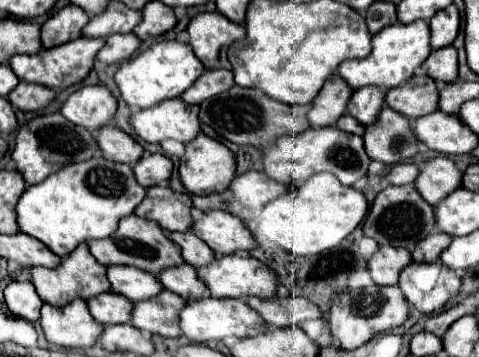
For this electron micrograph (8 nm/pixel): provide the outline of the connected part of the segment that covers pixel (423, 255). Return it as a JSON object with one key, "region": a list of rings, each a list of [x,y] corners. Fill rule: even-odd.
{"region":[[[435,232],[435,234],[429,234],[427,238],[423,238],[415,250],[411,252],[413,256],[413,262],[431,262],[431,260],[437,260],[439,258],[439,252],[443,248],[447,248],[447,244],[451,242],[451,236],[443,234],[443,232]]]}

